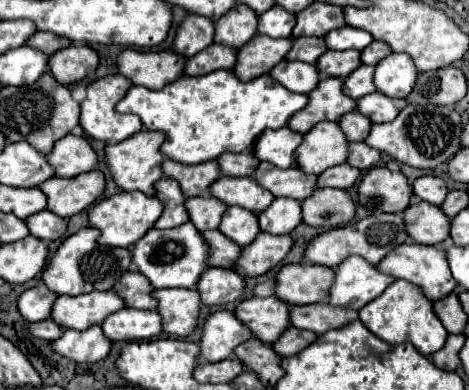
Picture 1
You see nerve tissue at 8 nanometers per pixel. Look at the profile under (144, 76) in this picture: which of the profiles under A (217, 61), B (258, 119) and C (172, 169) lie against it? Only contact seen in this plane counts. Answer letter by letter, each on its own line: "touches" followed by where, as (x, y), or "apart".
A: touches (183, 65)
B: touches (157, 89)
C: apart

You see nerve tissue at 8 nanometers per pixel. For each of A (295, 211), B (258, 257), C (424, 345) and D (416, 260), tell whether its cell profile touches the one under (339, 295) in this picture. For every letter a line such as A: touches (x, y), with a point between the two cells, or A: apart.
A: apart
B: apart
C: touches (377, 296)
D: touches (384, 272)

